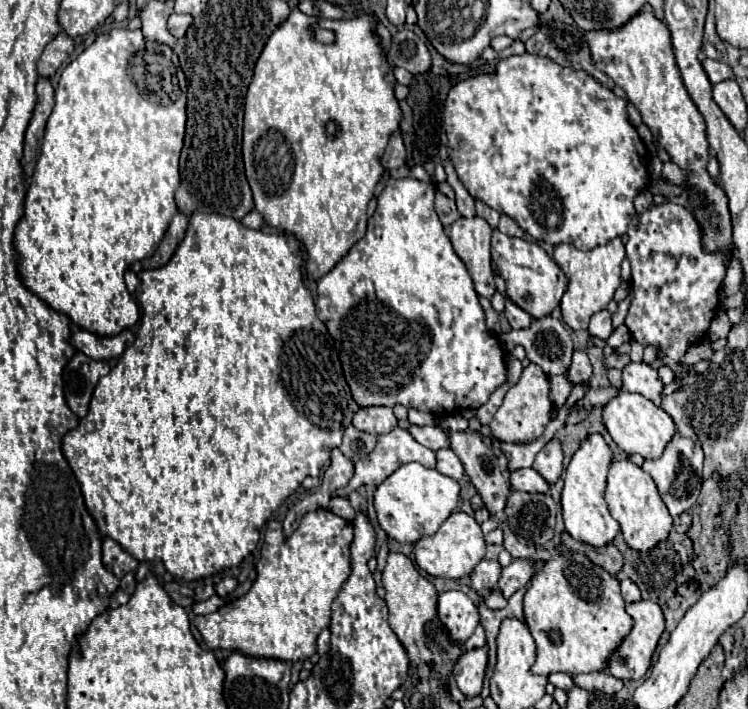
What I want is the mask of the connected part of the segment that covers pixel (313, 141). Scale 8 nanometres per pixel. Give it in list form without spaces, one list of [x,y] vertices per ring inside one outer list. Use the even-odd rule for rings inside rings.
[[[296,6],[288,20],[272,32],[256,62],[254,78],[244,102],[242,156],[246,180],[252,188],[254,210],[262,214],[264,222],[292,232],[306,246],[306,272],[310,280],[328,274],[366,232],[368,202],[374,196],[376,184],[384,176],[380,158],[390,134],[398,130],[402,116],[398,100],[394,98],[394,82],[392,64],[382,56],[378,36],[374,34],[374,20],[370,16],[324,20],[310,18]],[[312,22],[334,30],[336,42],[316,42],[312,30],[308,30]]]

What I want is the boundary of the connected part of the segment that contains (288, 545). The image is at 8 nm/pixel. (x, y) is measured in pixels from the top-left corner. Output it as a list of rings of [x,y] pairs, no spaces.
[[[322,508],[304,514],[300,526],[286,542],[283,542],[281,522],[270,521],[252,588],[216,612],[194,618],[204,644],[210,650],[234,650],[252,658],[274,658],[282,662],[310,658],[316,652],[318,634],[330,626],[330,606],[350,576],[352,538],[350,522]]]

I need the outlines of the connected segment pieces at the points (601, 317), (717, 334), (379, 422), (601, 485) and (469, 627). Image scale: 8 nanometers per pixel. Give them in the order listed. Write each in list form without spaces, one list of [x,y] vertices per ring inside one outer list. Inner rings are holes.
[[[600,310],[592,316],[588,332],[598,338],[608,338],[612,334],[612,314],[608,310]]]
[[[718,310],[708,329],[707,338],[711,342],[720,338],[726,338],[731,327],[732,324],[728,319],[727,313],[723,310]]]
[[[370,406],[370,408],[360,408],[354,414],[352,426],[362,430],[362,432],[370,432],[374,436],[380,436],[380,434],[394,430],[398,426],[398,420],[396,420],[392,408]]]
[[[588,434],[586,440],[580,442],[580,448],[572,456],[566,474],[564,474],[564,490],[562,490],[562,514],[566,530],[572,538],[592,544],[604,546],[614,540],[620,532],[618,522],[610,516],[608,506],[604,502],[604,488],[606,488],[606,474],[612,464],[612,450],[604,442],[602,434]]]
[[[460,590],[442,592],[438,596],[436,610],[438,610],[440,622],[446,626],[448,634],[450,634],[450,640],[458,642],[458,646],[462,646],[472,636],[476,626],[480,624],[478,608]]]

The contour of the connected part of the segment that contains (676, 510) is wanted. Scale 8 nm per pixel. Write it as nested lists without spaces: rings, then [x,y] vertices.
[[[674,434],[672,442],[666,446],[666,450],[660,458],[646,460],[642,464],[642,470],[646,474],[650,474],[652,480],[656,482],[658,492],[672,516],[682,514],[696,502],[700,488],[702,488],[702,462],[704,462],[704,452],[700,448],[700,444],[690,438],[682,438],[680,434]]]

